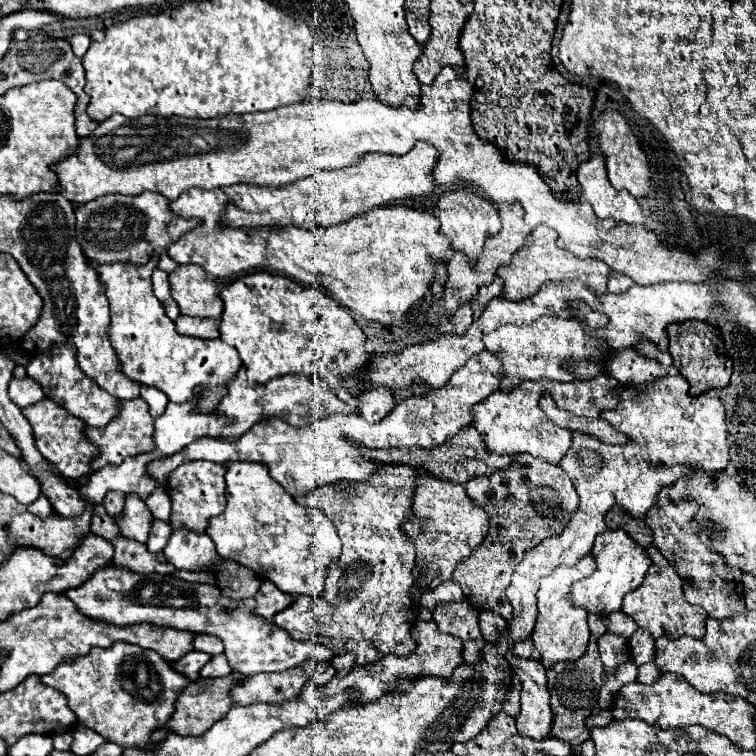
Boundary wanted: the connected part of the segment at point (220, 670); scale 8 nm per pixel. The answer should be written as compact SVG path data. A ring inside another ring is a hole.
M214 655L206 665L204 669L200 671L200 677L222 677L222 675L230 675L232 673L232 667L228 665L228 659L226 655Z

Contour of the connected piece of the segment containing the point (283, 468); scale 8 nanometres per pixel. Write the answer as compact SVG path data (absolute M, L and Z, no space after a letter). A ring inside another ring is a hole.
M482 351L476 357L470 357L462 369L458 369L452 375L452 381L444 385L444 389L428 391L424 397L408 397L402 399L380 423L368 423L360 415L330 415L322 421L316 421L308 425L306 429L290 427L288 423L280 419L268 419L256 423L248 433L244 433L236 441L214 441L210 437L204 437L200 441L194 441L184 449L182 453L176 453L172 457L156 459L148 465L148 473L158 479L158 483L164 487L164 481L168 479L168 473L176 469L184 461L254 461L268 467L270 475L274 477L286 493L292 497L310 493L318 485L326 483L338 483L338 481L360 481L364 477L370 477L380 469L382 465L376 465L376 461L368 461L360 455L356 447L350 445L346 437L352 437L356 443L366 443L366 447L424 447L434 449L442 445L448 437L454 437L462 427L470 425L474 419L472 407L480 401L484 401L488 395L492 395L504 377L502 361L490 353Z

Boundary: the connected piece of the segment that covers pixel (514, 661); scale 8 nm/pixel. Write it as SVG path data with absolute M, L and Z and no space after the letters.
M512 649L504 657L522 685L520 693L522 711L520 717L516 717L518 733L530 739L548 737L548 729L552 727L552 709L550 709L550 693L546 689L544 665L540 661L516 657Z

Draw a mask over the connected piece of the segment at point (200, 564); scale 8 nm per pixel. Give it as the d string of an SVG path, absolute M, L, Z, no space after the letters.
M186 527L172 531L164 547L164 555L176 569L188 571L210 569L220 559L212 545L212 539L206 533L192 533L192 529Z

